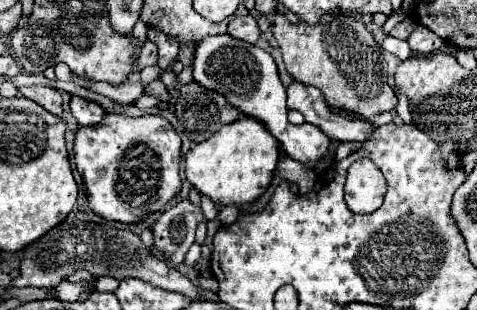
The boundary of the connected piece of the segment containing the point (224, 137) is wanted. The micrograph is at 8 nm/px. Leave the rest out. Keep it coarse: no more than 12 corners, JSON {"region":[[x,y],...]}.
{"region":[[247,115],[185,157],[215,203],[245,205],[269,187],[279,141]]}

